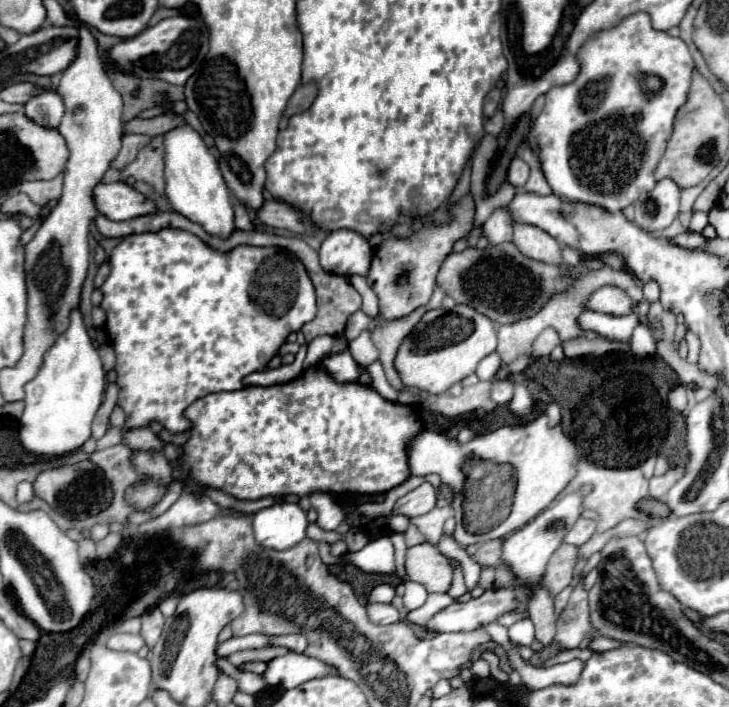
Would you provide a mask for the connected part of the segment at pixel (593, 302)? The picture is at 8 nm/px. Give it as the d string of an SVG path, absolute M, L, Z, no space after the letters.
M600 287L596 289L588 301L586 301L586 309L588 311L598 311L598 313L606 313L606 315L630 315L634 311L636 303L628 297L628 293L620 287Z

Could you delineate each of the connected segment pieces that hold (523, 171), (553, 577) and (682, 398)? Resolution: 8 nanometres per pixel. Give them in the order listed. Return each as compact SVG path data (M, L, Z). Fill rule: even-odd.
M512 159L510 167L508 167L508 175L506 175L506 181L510 185L514 185L516 189L522 189L524 183L528 181L528 165L522 161L522 159Z
M562 543L562 545L554 551L552 559L548 561L548 567L546 567L542 585L544 585L552 595L560 593L564 587L570 585L574 565L576 565L576 547Z
M674 385L670 391L668 391L668 405L678 411L678 413L684 413L686 405L688 405L688 387L686 385Z

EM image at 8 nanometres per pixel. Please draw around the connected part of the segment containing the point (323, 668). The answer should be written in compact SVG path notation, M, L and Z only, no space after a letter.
M284 655L284 657L274 657L266 663L264 671L264 681L272 687L282 687L282 689L294 689L300 683L306 683L316 677L324 675L338 675L336 667L330 667L318 659L306 657L306 655Z

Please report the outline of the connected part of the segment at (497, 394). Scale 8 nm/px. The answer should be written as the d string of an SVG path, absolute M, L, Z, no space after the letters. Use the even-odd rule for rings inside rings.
M496 381L494 389L492 389L492 399L496 401L496 405L508 405L512 399L514 387L510 381Z

